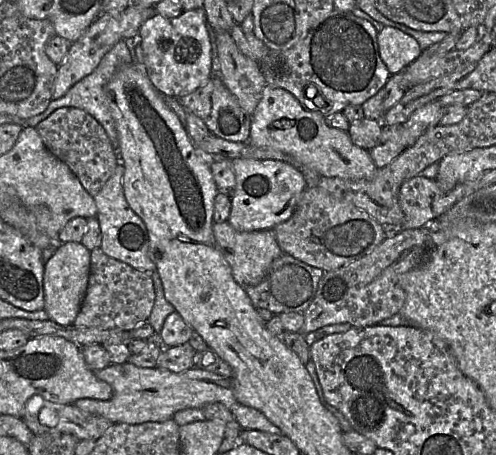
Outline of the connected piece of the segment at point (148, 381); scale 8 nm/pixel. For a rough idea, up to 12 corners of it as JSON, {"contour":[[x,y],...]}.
{"contour":[[111,363],[95,371],[109,400],[80,410],[114,424],[164,422],[220,402],[244,430],[281,434],[240,404],[234,380]]}

